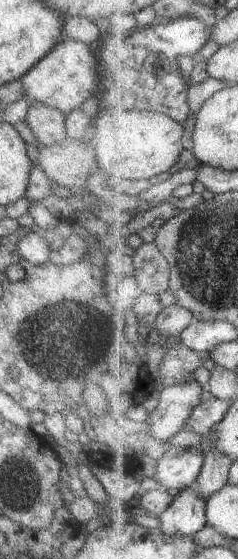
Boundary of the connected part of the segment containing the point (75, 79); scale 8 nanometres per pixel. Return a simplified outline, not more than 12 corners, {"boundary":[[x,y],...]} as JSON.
{"boundary":[[59,41],[17,78],[21,96],[64,115],[97,87],[92,46]]}

